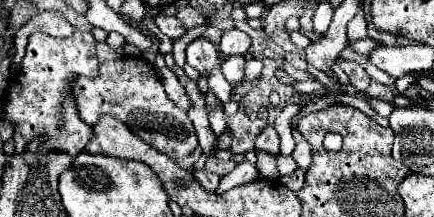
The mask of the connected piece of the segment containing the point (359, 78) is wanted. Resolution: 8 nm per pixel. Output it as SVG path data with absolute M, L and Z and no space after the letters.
M343 60L341 62L341 68L343 68L343 72L349 76L349 82L357 88L357 90L365 90L367 86L369 86L369 74L359 66L359 64L353 64L353 62L347 62L347 60Z

